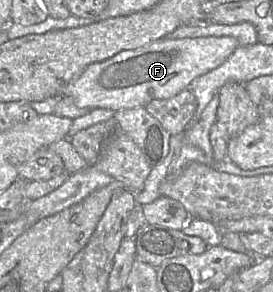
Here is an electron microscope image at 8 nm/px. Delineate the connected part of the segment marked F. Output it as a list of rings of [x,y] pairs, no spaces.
[[[208,36],[197,38],[161,38],[141,48],[124,50],[113,57],[92,63],[72,82],[62,95],[70,96],[79,108],[121,109],[145,107],[157,99],[168,99],[184,89],[192,81],[220,66],[239,46],[232,36]]]

